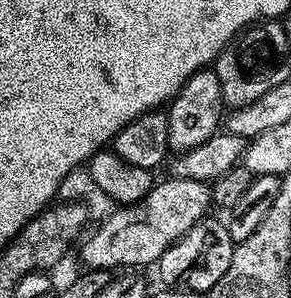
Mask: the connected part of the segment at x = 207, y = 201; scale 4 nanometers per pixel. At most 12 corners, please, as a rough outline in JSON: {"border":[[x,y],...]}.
{"border":[[173,176],[85,235],[91,270],[153,267],[207,217],[212,190]]}

